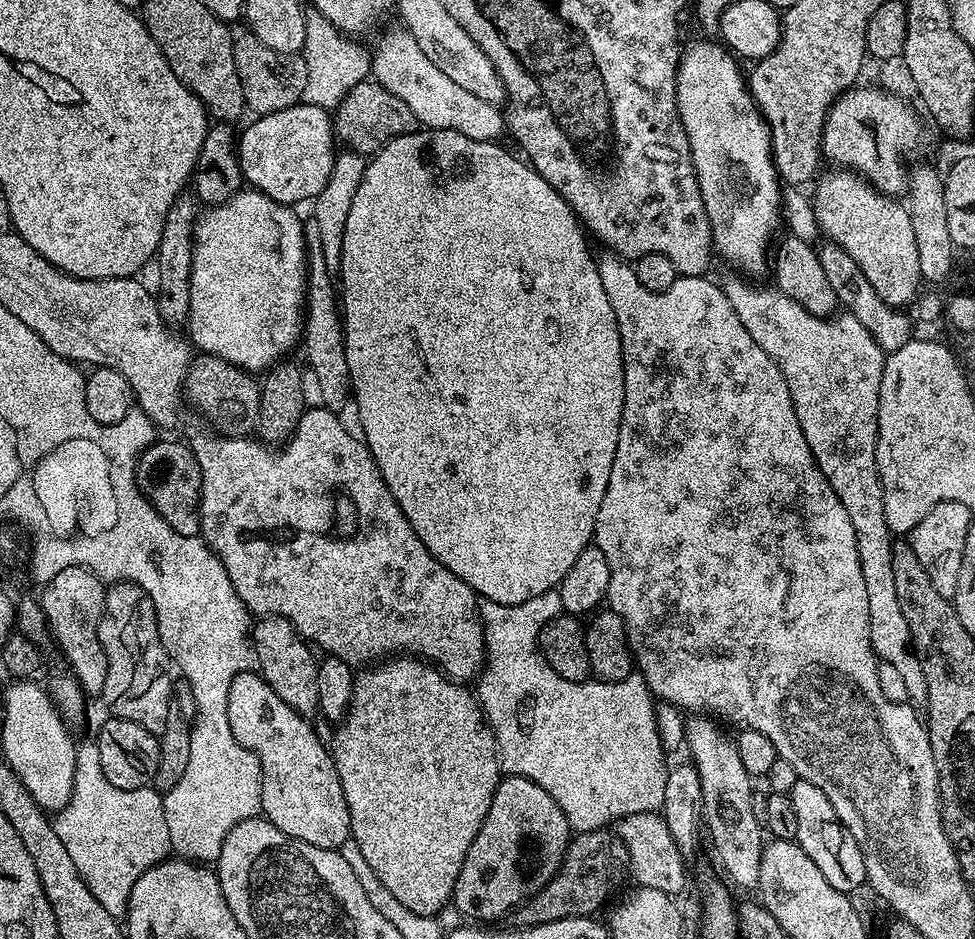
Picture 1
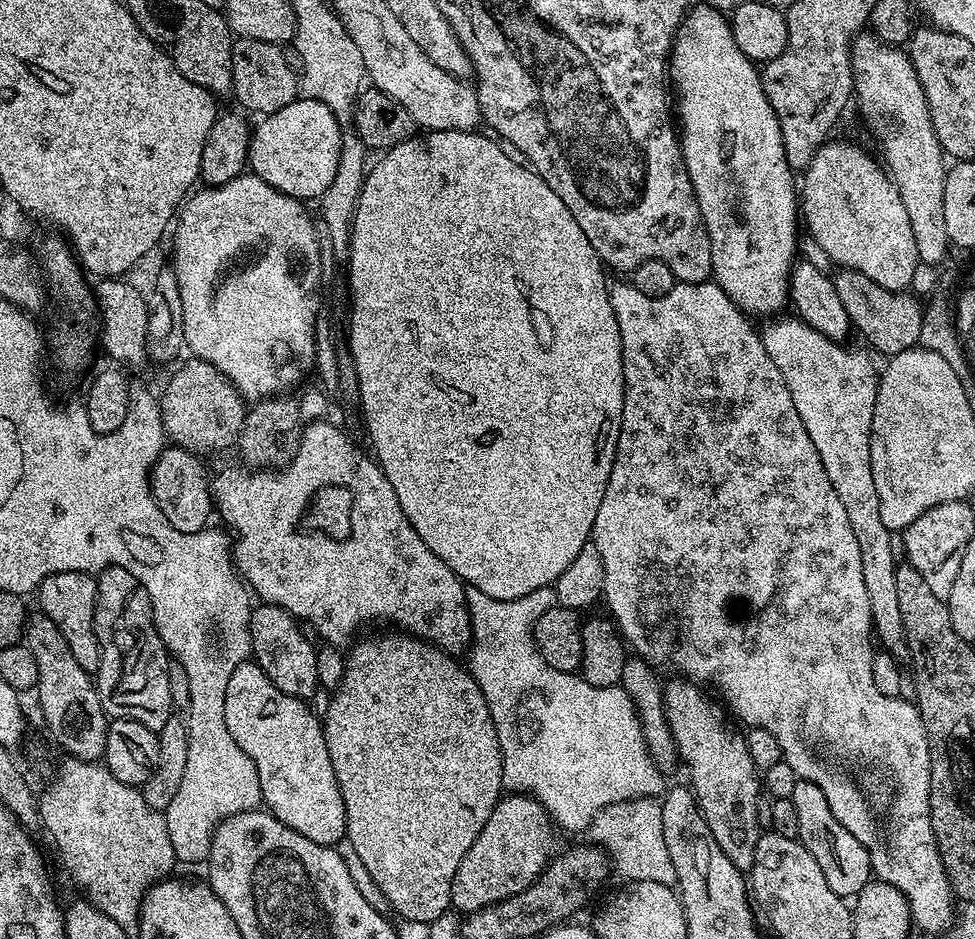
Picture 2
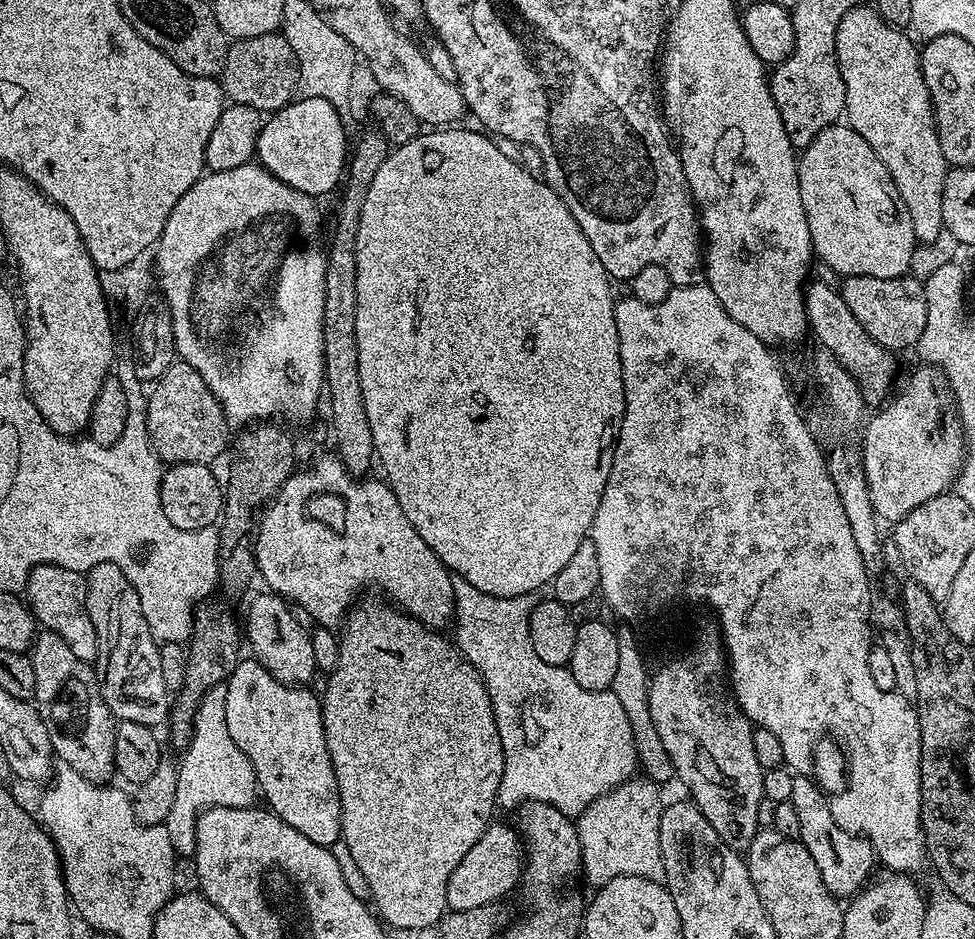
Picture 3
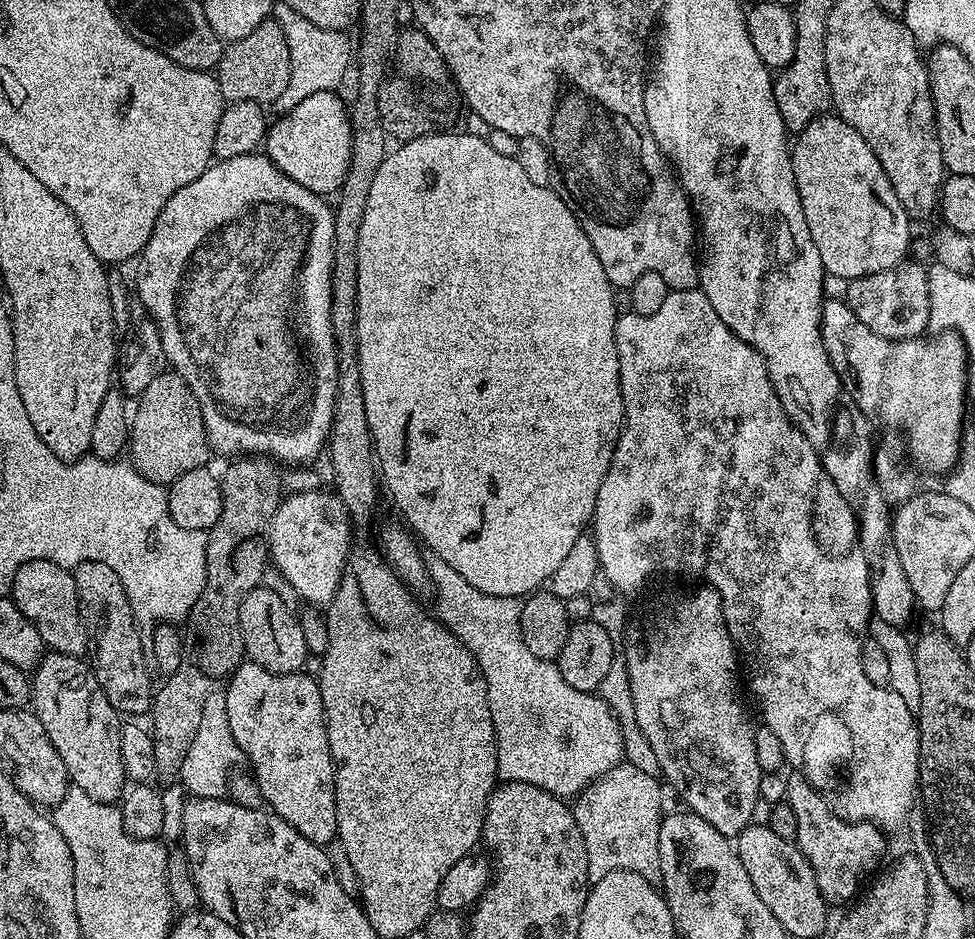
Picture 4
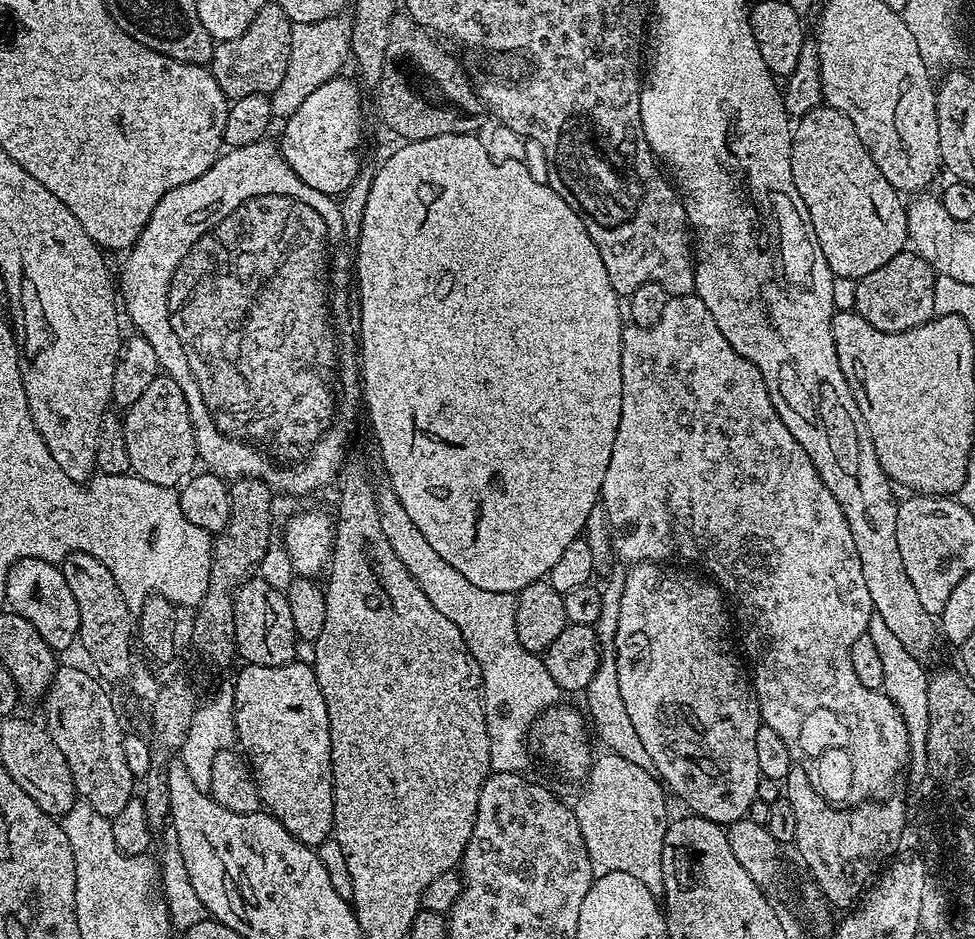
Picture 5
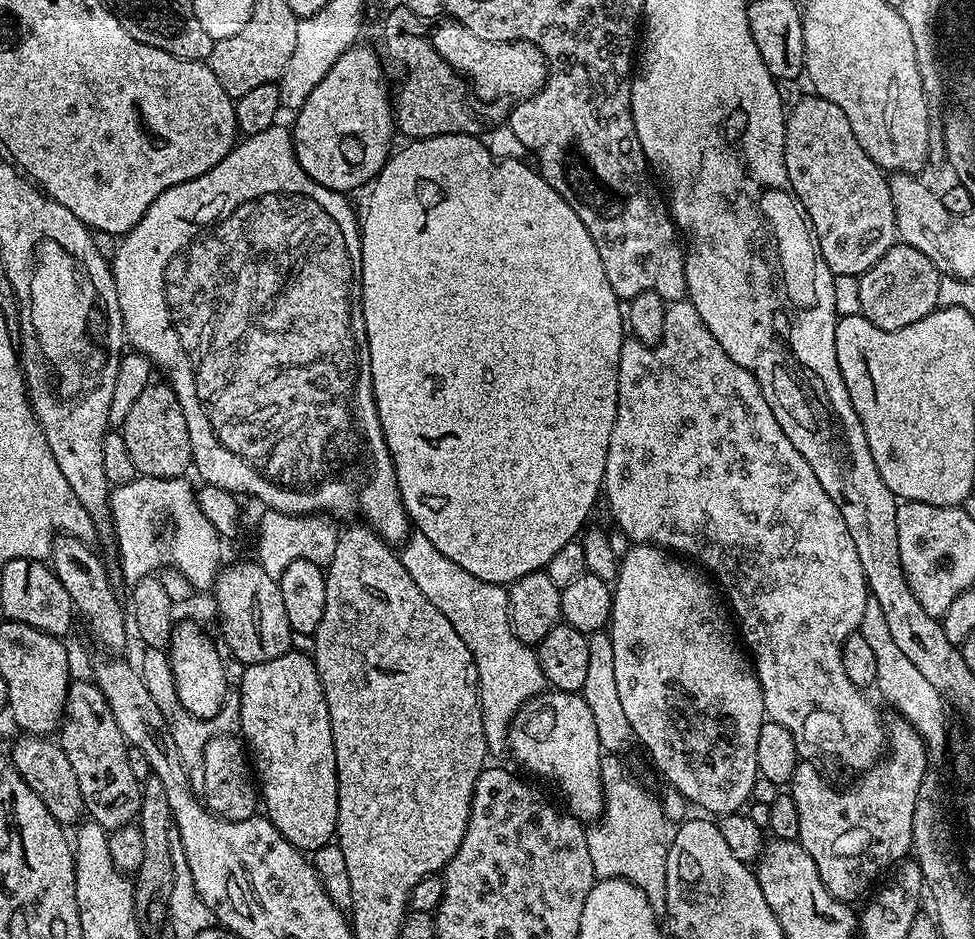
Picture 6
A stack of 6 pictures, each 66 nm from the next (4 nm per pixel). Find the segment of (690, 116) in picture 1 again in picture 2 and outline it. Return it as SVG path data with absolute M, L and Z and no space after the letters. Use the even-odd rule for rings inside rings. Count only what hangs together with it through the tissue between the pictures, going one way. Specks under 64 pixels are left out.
M705 6L693 7L681 20L676 36L672 40L672 50L668 58L667 75L676 83L676 96L674 92L674 108L678 113L678 135L680 137L680 149L686 162L686 170L690 174L690 182L694 186L696 201L700 207L700 218L706 226L706 234L710 238L710 258L712 259L711 279L725 292L733 302L739 306L740 311L749 317L764 316L772 318L789 303L788 299L788 273L793 264L798 260L798 188L792 185L794 169L786 162L786 150L782 142L782 130L778 118L774 114L774 108L766 98L762 72L759 67L742 50L738 50L738 42L734 42L732 25L729 17L723 11Z

